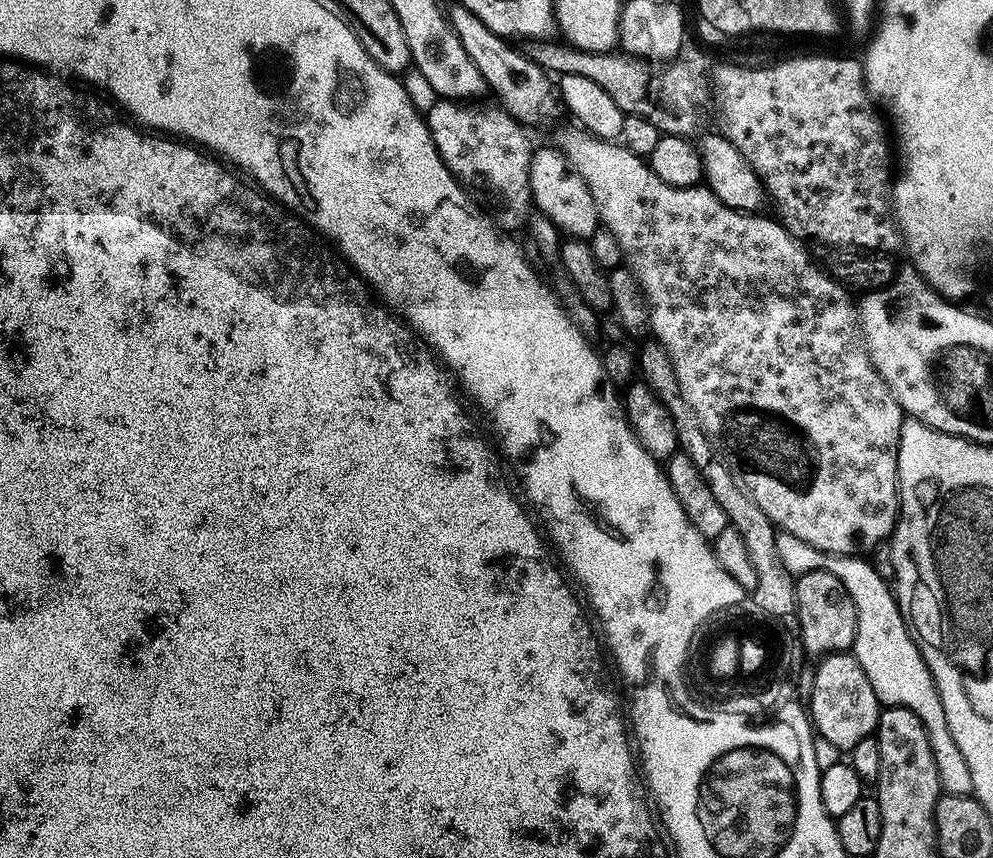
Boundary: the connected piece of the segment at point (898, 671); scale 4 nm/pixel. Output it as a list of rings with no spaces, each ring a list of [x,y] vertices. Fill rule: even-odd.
[[[777,531],[776,538],[778,553],[790,573],[819,570],[834,574],[834,578],[842,582],[844,592],[856,611],[856,633],[850,652],[862,666],[874,694],[879,698],[881,705],[905,708],[916,715],[928,735],[936,770],[940,775],[941,789],[945,793],[956,794],[961,790],[971,789],[970,770],[966,766],[966,760],[962,758],[962,752],[952,741],[936,683],[920,654],[920,648],[909,625],[900,612],[889,581],[887,584],[876,573],[875,566],[867,564],[859,555],[833,556],[827,552],[818,552],[806,542],[794,538],[794,534],[789,532]]]

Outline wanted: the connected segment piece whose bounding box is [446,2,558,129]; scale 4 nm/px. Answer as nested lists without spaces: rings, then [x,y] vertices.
[[[452,2],[452,5],[447,5],[446,15],[466,54],[470,54],[470,62],[478,66],[482,78],[488,83],[491,95],[500,99],[499,107],[529,129],[550,123],[556,112],[556,104],[558,108],[553,77],[528,59],[523,51],[515,52],[505,37],[494,34],[485,26],[482,18],[478,18],[478,14],[470,14],[466,6]]]

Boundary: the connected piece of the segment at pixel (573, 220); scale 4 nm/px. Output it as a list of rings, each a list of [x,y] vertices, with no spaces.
[[[554,146],[537,147],[530,158],[528,181],[532,191],[532,203],[550,222],[554,222],[565,237],[578,240],[591,240],[601,227],[600,215],[596,213],[594,198],[586,186],[586,182],[577,172],[573,172],[567,160]]]

